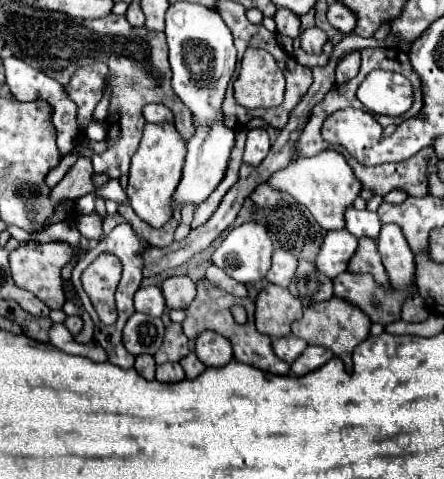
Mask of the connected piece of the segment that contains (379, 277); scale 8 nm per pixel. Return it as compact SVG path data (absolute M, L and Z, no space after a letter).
M371 238L359 240L359 250L355 252L355 258L351 258L347 270L351 274L371 274L379 286L389 284L389 278L385 274L383 264L381 264L377 242L371 240Z

